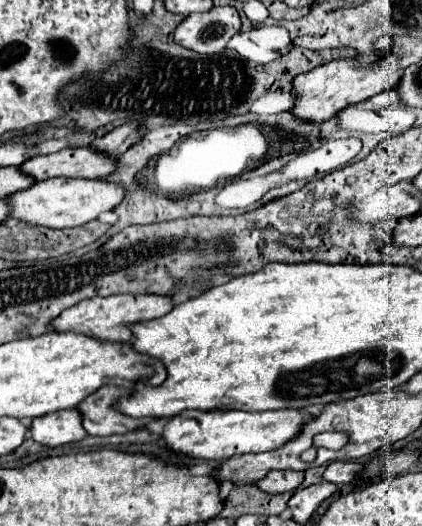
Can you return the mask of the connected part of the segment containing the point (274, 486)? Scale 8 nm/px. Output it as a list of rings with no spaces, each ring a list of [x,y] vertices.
[[[270,471],[260,483],[258,487],[264,493],[270,495],[278,495],[278,493],[286,493],[286,491],[296,491],[304,481],[304,473],[300,471]]]

